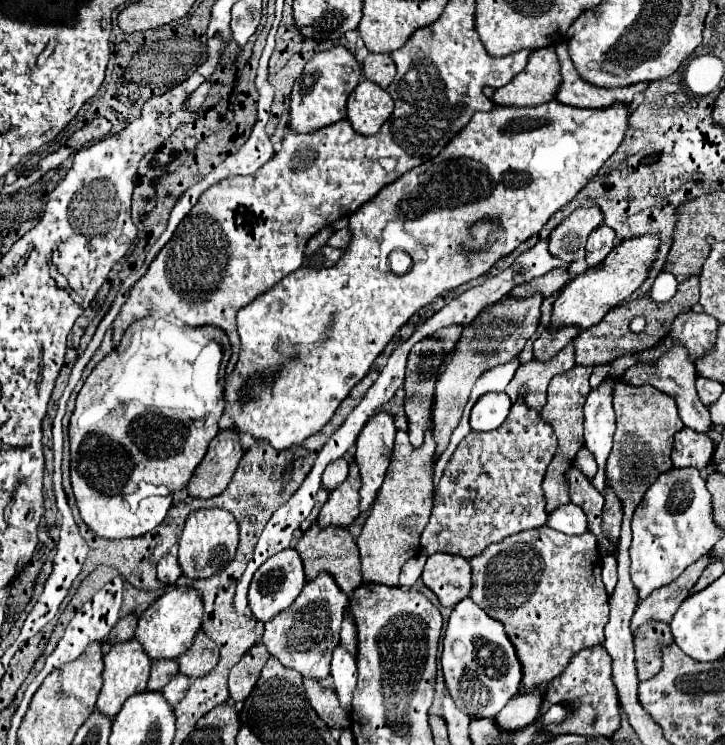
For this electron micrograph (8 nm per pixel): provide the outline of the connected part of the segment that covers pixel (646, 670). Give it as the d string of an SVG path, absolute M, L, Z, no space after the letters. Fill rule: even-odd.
M648 622L634 632L636 670L640 680L650 680L662 670L662 648L672 642L674 638L666 622Z

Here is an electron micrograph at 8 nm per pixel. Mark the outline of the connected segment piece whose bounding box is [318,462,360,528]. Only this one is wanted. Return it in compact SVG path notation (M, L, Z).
M350 464L348 478L330 492L328 502L322 506L318 526L348 526L358 518L358 466Z

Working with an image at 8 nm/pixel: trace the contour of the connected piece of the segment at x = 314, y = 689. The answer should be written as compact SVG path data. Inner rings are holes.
M304 680L304 690L306 690L306 698L308 702L314 706L314 710L318 712L318 716L332 728L344 728L348 726L348 716L346 712L340 708L338 696L332 690L322 688L316 680Z

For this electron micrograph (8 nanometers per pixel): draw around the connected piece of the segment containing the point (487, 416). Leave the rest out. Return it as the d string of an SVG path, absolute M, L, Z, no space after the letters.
M494 392L494 394L486 394L482 396L470 414L470 426L472 430L480 430L480 432L488 432L494 430L498 426L502 426L502 422L508 416L512 402L504 392Z

